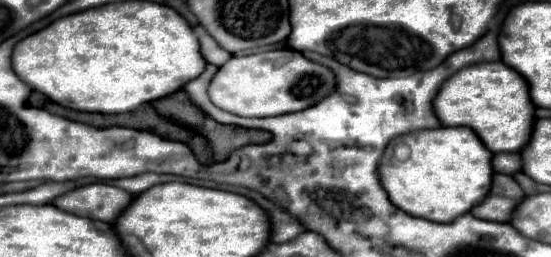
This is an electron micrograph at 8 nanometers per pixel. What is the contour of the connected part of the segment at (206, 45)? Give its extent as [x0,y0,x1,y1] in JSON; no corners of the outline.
[193,25,231,67]

